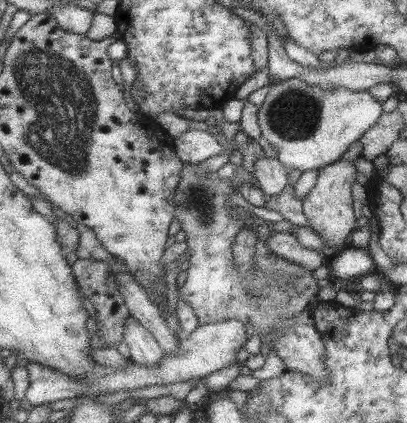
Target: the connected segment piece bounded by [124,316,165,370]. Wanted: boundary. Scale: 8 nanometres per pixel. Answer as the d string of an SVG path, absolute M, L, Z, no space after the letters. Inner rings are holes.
M129 316L125 322L124 343L129 349L130 362L145 369L154 370L165 356L151 334Z

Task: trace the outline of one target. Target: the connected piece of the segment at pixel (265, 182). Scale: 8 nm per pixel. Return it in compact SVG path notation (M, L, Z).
M259 157L253 161L253 177L266 196L277 196L288 182L289 169L280 164L275 157Z

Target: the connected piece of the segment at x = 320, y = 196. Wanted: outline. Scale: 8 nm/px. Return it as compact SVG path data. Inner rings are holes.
M338 159L331 165L321 167L315 186L302 198L302 211L305 220L309 222L309 228L317 233L323 241L323 246L337 254L341 250L341 244L349 236L349 232L355 228L355 216L351 210L351 184L357 176L353 161Z

